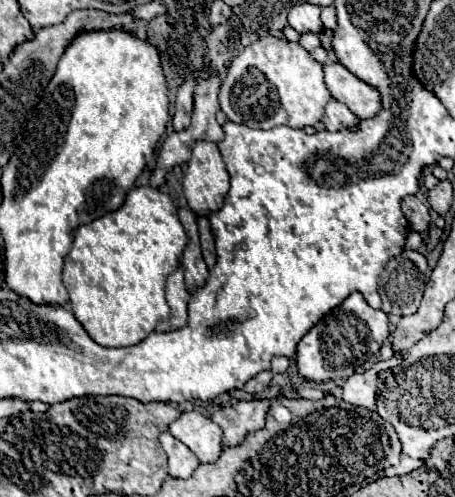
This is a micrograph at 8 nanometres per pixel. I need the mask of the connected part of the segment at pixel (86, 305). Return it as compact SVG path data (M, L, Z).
M153 186L133 188L119 210L85 224L75 232L73 246L63 266L63 284L69 292L75 318L97 344L109 348L139 344L155 330L157 322L171 316L171 308L165 300L165 282L179 268L179 258L187 242L189 236L179 222L171 196Z

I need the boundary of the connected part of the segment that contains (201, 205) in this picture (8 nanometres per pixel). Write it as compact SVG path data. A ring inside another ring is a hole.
M197 142L183 176L183 192L189 208L205 218L223 206L229 190L229 174L213 142Z

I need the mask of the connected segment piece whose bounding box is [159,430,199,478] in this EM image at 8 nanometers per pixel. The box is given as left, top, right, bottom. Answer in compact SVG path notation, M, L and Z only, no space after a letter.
M163 430L159 434L159 442L169 458L169 476L173 478L191 478L195 468L199 466L199 458L175 436L171 436L169 430Z

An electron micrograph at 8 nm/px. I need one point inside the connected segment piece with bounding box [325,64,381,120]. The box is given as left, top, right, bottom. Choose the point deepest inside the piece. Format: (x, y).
(365, 101)

